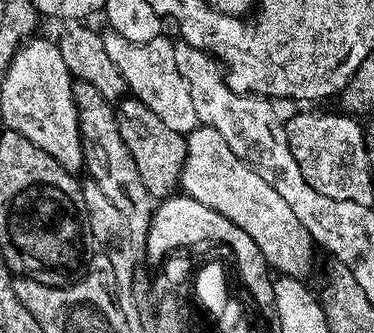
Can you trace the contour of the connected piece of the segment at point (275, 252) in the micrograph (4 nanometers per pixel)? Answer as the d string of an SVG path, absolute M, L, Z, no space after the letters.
M200 124L187 133L179 187L183 195L202 202L246 230L268 266L285 272L288 278L307 277L314 249L312 235L302 222L298 222L294 210L286 206L282 194L278 194L278 190L274 190L270 182L265 182L246 161L238 158L238 154L226 146L226 138L222 138L218 130Z

